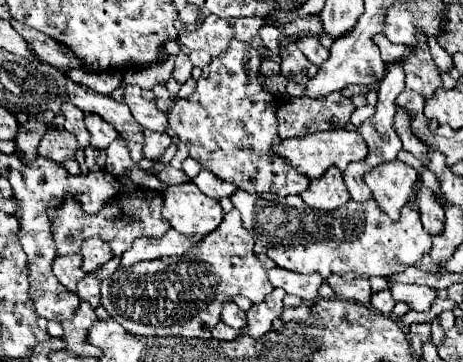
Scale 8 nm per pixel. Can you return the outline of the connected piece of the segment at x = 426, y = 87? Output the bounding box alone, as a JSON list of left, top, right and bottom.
[404,33,442,97]

